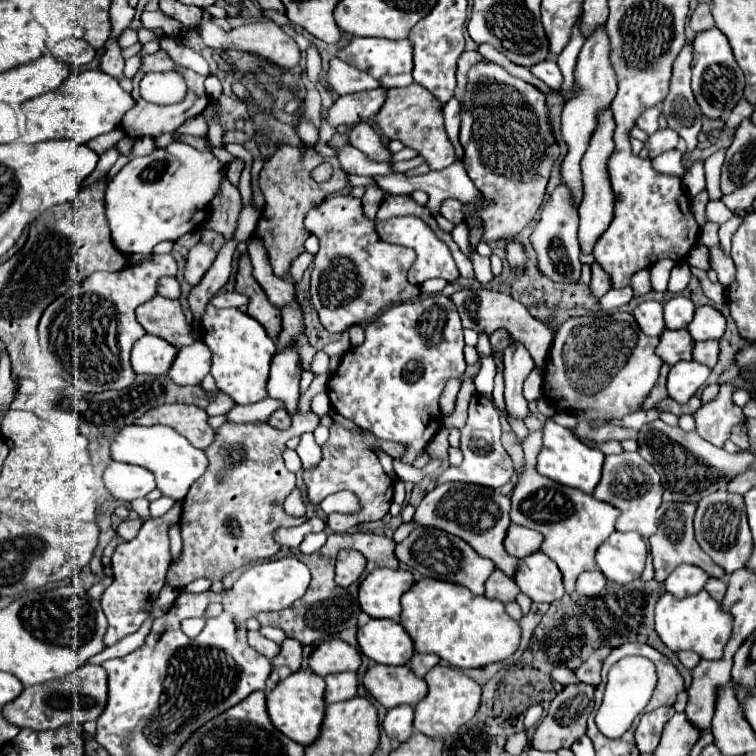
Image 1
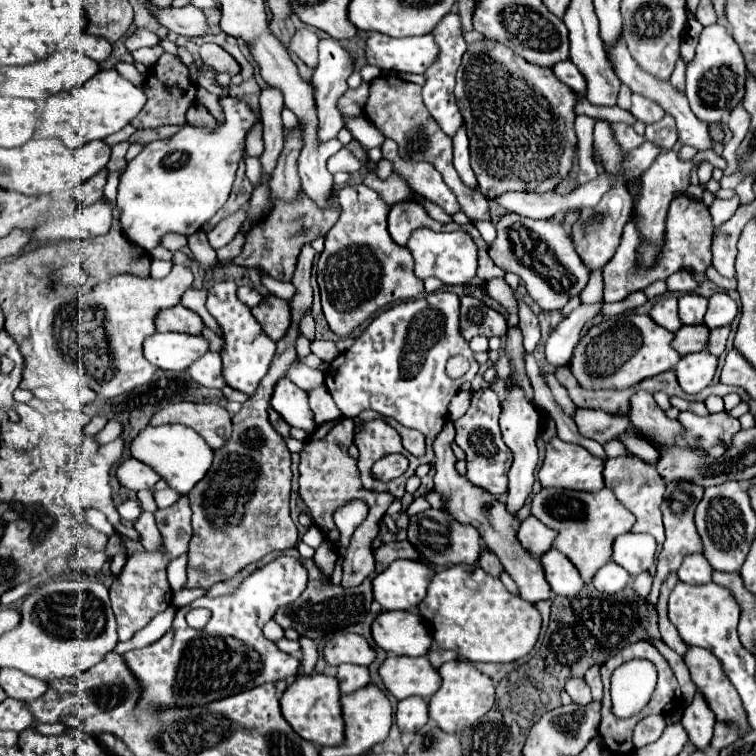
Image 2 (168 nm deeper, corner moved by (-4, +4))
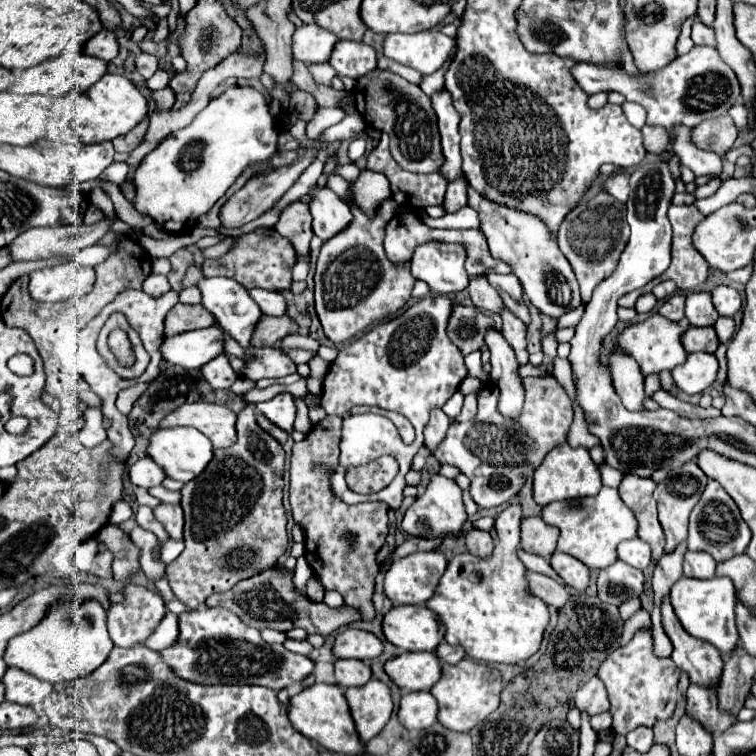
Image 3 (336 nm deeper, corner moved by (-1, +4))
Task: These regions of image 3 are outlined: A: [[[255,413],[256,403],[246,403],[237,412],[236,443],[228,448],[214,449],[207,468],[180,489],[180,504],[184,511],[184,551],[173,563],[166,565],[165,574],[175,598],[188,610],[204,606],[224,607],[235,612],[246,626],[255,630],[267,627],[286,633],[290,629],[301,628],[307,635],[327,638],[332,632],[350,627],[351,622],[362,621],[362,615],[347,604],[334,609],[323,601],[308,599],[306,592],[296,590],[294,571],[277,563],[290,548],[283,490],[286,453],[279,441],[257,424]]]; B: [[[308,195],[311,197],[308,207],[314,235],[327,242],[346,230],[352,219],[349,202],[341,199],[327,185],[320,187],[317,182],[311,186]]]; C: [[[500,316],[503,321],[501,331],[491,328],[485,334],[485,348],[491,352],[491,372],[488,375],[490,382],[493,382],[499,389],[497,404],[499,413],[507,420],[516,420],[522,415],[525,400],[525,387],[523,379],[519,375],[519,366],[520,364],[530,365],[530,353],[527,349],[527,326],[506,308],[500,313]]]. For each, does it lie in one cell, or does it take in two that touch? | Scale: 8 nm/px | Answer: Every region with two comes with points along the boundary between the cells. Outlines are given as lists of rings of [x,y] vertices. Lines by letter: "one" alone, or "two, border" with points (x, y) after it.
A: two, border (276, 563), (246, 578), (242, 578), (223, 592), (213, 593), (204, 602), (204, 605)
B: one
C: two, border (500, 331), (510, 348), (519, 364)

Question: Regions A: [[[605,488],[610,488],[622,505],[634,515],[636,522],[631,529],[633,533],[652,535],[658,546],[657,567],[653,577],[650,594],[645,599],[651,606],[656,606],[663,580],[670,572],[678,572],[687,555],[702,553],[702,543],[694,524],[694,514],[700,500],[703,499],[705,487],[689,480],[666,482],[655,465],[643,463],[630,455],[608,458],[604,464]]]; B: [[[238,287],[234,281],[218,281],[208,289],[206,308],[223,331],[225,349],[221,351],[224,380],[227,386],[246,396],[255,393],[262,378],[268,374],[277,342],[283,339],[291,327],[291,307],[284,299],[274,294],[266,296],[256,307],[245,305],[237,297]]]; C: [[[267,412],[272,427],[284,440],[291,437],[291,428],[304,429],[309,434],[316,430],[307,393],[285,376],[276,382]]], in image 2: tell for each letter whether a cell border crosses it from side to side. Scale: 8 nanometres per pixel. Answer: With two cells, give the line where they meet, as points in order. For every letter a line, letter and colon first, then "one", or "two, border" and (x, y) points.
A: two, border (666, 482), (660, 504), (662, 526), (664, 528), (664, 539), (660, 547)
B: two, border (251, 308), (250, 312), (255, 320), (276, 342)
C: two, border (269, 407), (281, 417), (290, 428)

